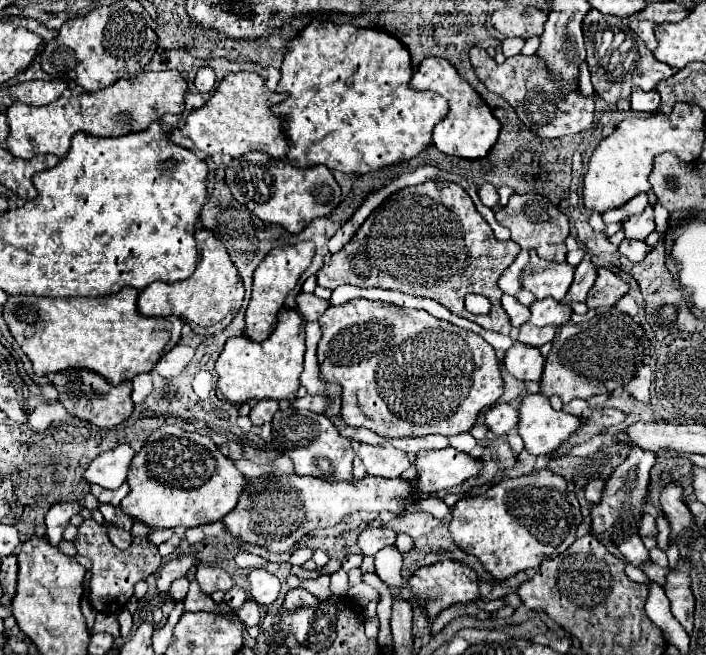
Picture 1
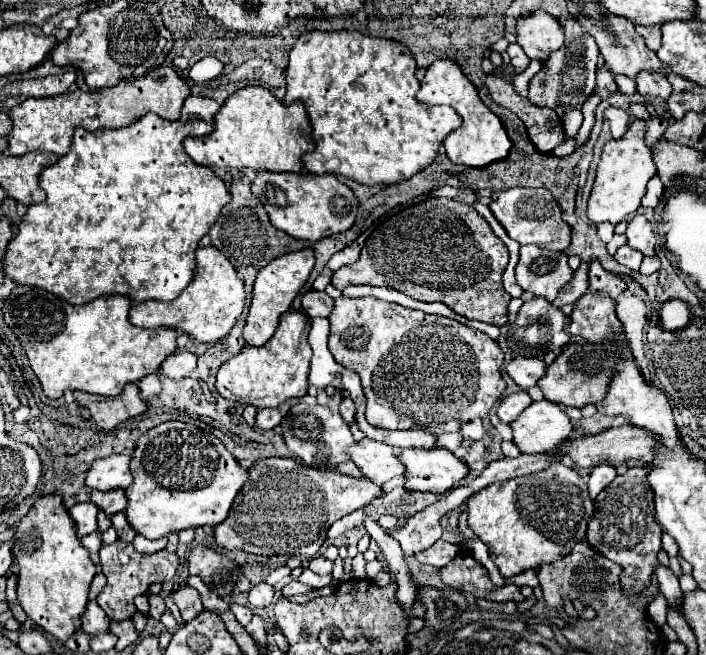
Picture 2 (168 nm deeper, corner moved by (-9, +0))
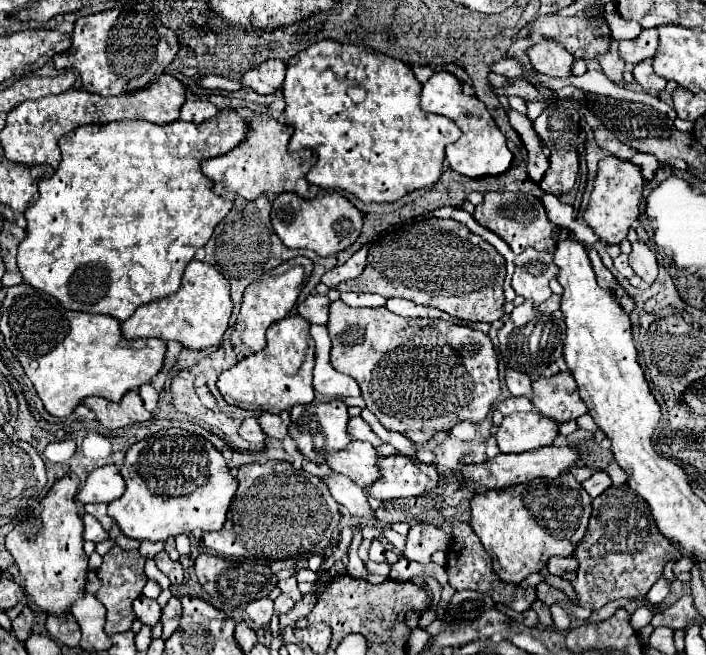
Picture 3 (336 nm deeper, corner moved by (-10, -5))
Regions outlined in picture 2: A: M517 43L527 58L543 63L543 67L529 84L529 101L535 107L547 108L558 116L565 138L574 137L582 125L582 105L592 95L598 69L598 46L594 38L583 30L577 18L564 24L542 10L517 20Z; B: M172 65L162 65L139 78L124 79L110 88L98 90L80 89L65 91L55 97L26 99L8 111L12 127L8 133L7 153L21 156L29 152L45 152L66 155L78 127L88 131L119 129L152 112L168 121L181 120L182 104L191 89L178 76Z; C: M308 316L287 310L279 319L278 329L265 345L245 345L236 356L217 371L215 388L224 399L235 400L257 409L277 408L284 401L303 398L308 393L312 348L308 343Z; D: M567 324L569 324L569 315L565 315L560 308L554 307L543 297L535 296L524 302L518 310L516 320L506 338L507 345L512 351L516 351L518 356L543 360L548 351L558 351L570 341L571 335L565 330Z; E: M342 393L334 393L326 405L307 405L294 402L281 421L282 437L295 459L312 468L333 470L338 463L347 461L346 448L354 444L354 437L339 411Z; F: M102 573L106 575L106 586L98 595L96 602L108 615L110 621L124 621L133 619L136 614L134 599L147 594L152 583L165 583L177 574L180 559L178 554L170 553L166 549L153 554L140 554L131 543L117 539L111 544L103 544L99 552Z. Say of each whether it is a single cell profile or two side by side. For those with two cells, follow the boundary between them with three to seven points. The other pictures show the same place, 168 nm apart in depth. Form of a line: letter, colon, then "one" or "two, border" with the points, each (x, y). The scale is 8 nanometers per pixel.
A: two, border (561, 24), (564, 35), (563, 44), (543, 63)
B: one
C: one
D: one
E: one
F: one

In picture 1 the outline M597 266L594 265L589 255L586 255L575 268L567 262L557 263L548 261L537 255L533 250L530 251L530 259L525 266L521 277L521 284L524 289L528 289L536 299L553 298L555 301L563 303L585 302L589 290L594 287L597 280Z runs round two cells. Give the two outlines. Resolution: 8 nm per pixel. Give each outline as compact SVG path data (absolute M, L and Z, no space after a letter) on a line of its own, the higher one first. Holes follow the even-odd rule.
M530 251L530 259L521 277L521 284L536 299L553 298L562 302L574 279L575 269L567 262L548 261Z
M586 255L581 262L575 266L574 279L563 303L585 302L589 290L594 287L597 280L597 266L594 265L589 255Z

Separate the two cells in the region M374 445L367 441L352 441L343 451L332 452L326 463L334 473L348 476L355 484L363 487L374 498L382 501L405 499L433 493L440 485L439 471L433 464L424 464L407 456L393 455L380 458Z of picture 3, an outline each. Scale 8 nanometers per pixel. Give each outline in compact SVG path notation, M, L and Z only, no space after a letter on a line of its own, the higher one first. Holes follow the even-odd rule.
M352 441L343 451L332 452L326 463L334 473L348 476L364 489L380 479L380 456L374 445L367 441Z
M393 455L378 461L380 479L368 487L374 498L382 501L405 499L433 493L440 485L439 471L433 464L424 464L407 456Z

